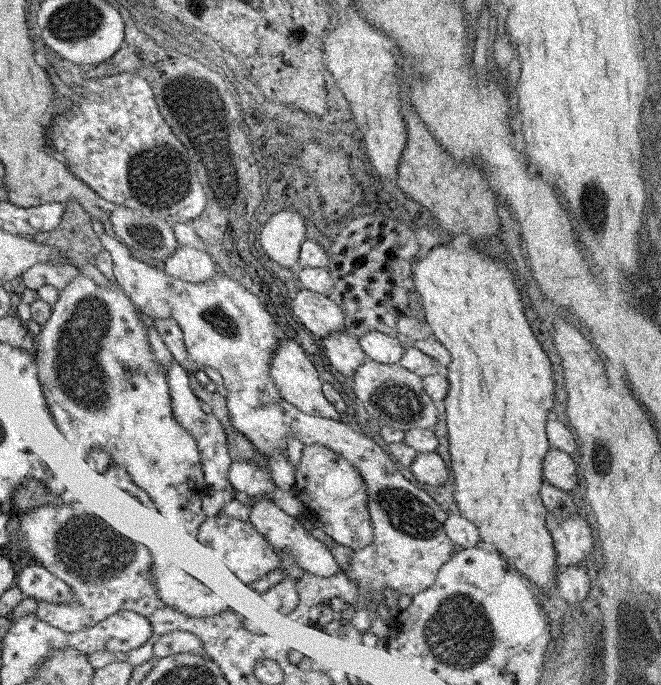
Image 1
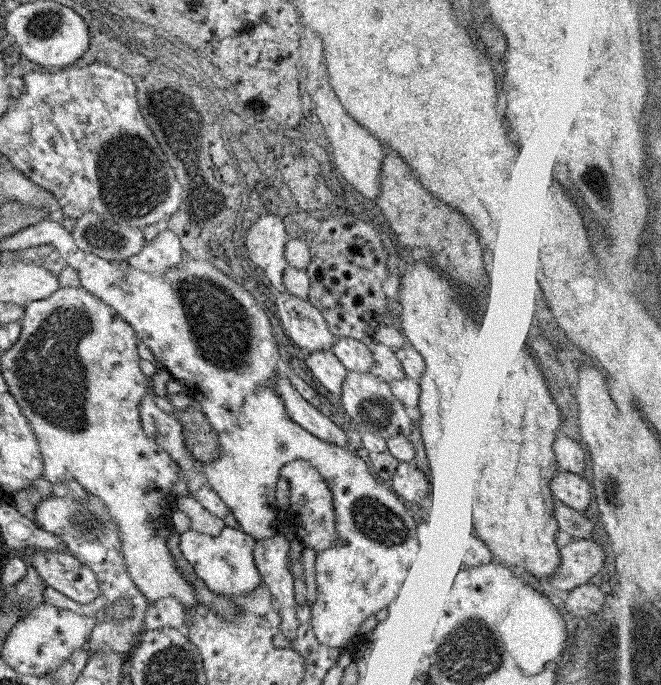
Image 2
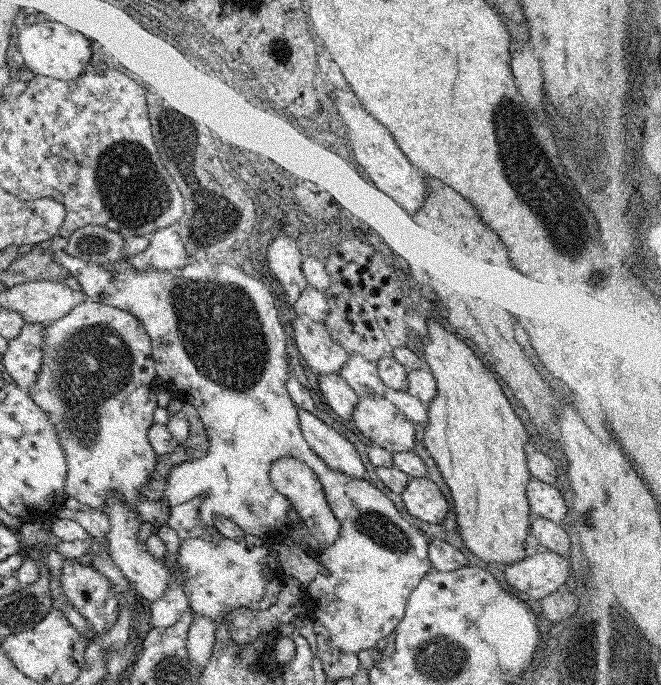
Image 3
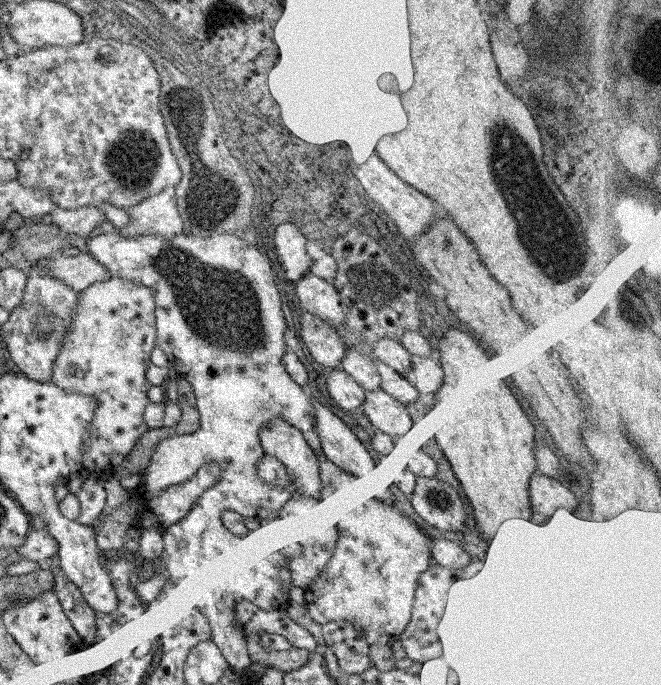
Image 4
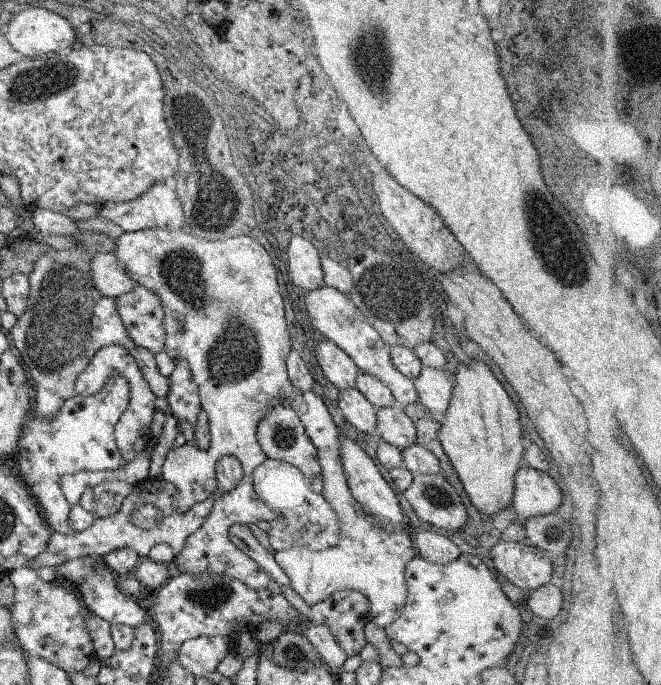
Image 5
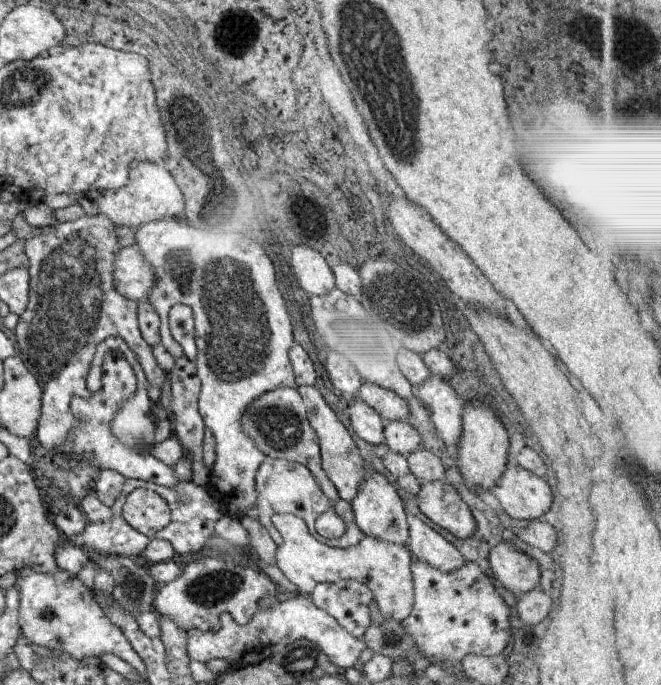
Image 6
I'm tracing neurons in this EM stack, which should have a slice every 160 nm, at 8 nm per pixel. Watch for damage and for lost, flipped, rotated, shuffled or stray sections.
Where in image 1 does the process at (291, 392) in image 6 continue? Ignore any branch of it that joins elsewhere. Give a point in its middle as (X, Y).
(328, 485)

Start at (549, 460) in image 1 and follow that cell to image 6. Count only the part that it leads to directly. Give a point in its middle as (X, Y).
(525, 496)

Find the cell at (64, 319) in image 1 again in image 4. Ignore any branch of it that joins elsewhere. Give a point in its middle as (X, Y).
(112, 337)

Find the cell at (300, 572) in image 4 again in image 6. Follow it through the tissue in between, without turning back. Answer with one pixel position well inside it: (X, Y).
(283, 486)

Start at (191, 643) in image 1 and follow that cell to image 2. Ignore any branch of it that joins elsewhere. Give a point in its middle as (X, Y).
(166, 614)

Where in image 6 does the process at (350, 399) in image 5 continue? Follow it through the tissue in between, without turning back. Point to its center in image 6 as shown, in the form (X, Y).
(366, 422)

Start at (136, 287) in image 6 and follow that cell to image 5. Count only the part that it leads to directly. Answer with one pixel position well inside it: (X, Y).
(111, 280)

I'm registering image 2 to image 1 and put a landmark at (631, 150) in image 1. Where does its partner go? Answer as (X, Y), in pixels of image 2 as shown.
(639, 159)

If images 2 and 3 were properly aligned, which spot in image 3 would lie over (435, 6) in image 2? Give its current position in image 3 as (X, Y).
(458, 0)

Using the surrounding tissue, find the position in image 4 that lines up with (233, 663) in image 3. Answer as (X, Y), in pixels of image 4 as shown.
(242, 668)

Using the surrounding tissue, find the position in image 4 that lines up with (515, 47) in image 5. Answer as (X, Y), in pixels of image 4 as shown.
(510, 40)

